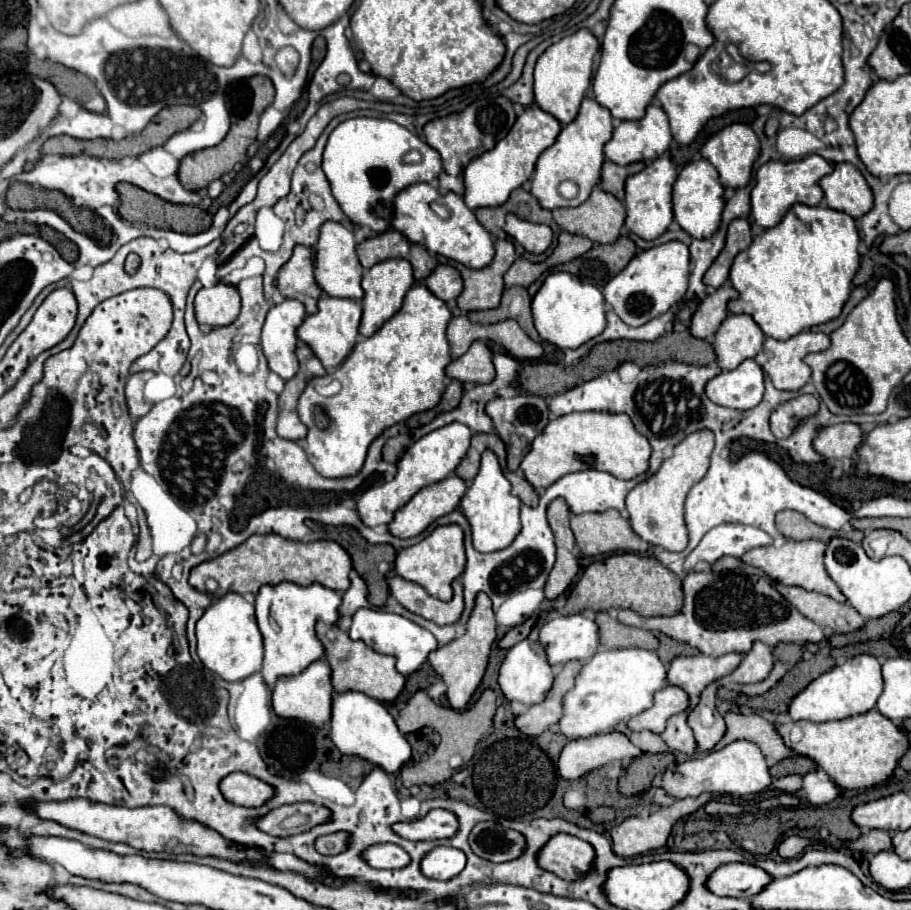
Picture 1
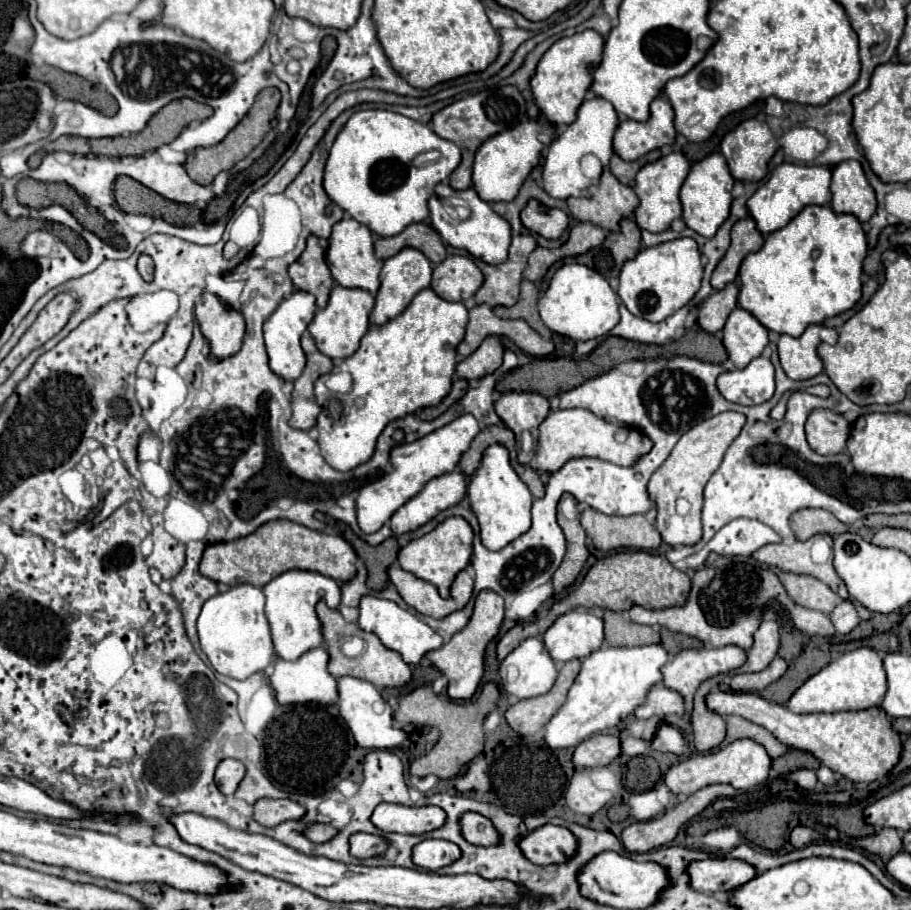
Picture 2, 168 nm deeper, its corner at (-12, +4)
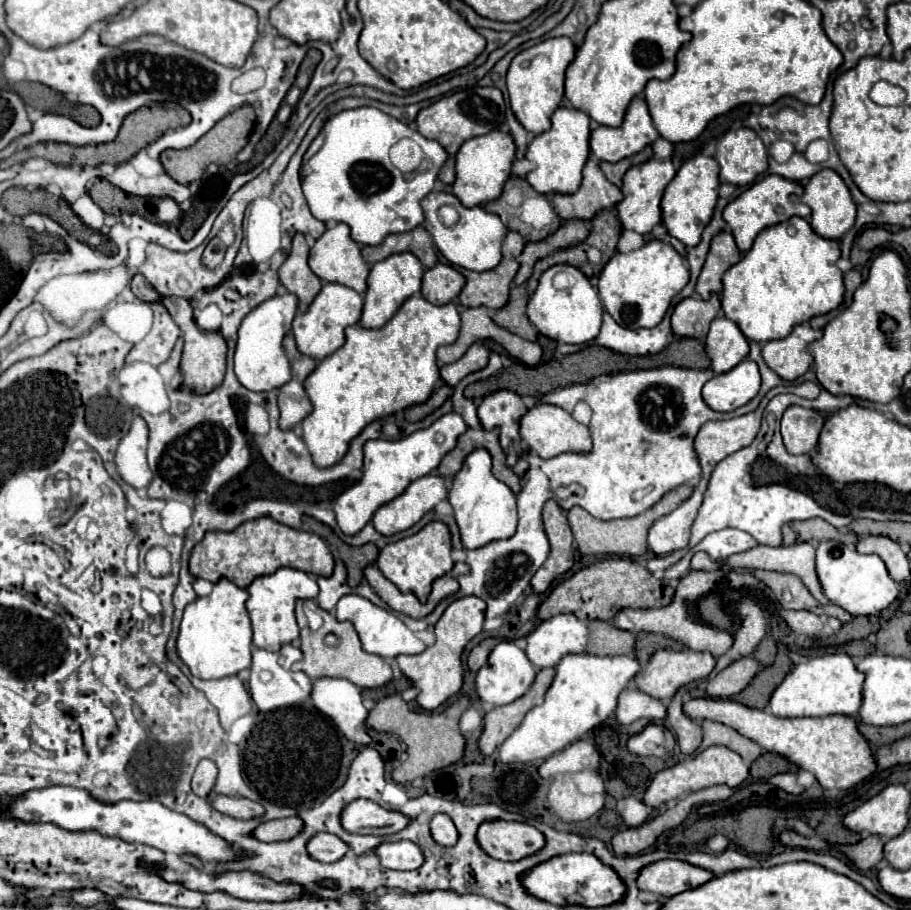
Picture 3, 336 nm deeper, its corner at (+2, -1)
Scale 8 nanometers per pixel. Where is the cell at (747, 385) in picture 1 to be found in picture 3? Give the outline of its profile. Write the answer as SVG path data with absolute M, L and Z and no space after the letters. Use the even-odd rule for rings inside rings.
M750 359L740 361L728 373L712 377L704 389L702 397L714 411L734 411L754 399L760 391L758 365Z

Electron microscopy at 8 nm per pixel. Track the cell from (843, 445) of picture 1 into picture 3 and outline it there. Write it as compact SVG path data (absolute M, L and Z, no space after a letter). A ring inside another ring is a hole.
M798 405L788 407L782 417L782 437L788 453L806 455L816 451L820 427L824 427L824 417L816 411Z

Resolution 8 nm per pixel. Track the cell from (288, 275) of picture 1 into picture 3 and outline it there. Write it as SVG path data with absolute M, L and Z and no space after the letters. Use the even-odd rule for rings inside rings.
M296 233L292 239L292 251L288 259L278 269L280 283L298 297L298 311L306 313L318 291L322 289L322 281L308 267L310 247L302 233Z

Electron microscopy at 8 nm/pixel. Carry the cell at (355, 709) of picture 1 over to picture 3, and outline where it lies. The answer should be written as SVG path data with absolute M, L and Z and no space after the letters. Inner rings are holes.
M318 679L312 687L312 703L318 711L330 717L348 741L370 745L372 737L366 731L368 711L362 703L360 689L346 679Z

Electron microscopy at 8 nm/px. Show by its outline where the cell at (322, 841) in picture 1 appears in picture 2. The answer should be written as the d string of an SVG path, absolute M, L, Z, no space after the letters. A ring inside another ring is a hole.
M316 822L316 824L310 824L304 832L304 836L312 842L326 842L330 840L332 836L336 834L336 828L330 826L330 824L322 824L322 822Z

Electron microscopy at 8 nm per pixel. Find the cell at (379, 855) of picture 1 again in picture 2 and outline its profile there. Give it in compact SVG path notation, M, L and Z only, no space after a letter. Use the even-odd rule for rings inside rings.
M352 834L350 840L350 854L354 858L370 858L370 856L382 856L386 852L386 842L382 842L382 838L374 836L374 834Z

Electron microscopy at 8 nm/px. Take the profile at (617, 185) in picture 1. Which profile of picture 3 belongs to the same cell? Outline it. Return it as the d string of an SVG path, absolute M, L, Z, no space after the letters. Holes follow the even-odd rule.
M646 147L644 151L640 151L640 153L636 153L636 155L628 157L628 159L622 159L622 161L618 161L618 163L606 163L606 161L604 161L604 163L600 163L600 169L604 171L604 175L606 175L606 179L608 179L610 183L614 183L616 187L620 187L624 173L626 173L630 167L648 161L650 157L652 157L652 149Z

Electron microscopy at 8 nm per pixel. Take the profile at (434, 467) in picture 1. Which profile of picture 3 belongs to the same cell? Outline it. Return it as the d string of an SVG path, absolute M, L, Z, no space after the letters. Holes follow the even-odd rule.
M448 413L440 417L434 425L414 431L412 435L400 439L400 441L384 441L384 439L374 439L364 445L364 475L362 479L344 491L334 505L336 511L336 521L342 529L344 535L356 535L358 531L364 529L364 525L372 519L372 511L380 507L380 503L388 503L388 499L396 499L412 479L418 479L420 475L432 473L442 457L456 447L458 437L466 431L466 423L460 415Z

